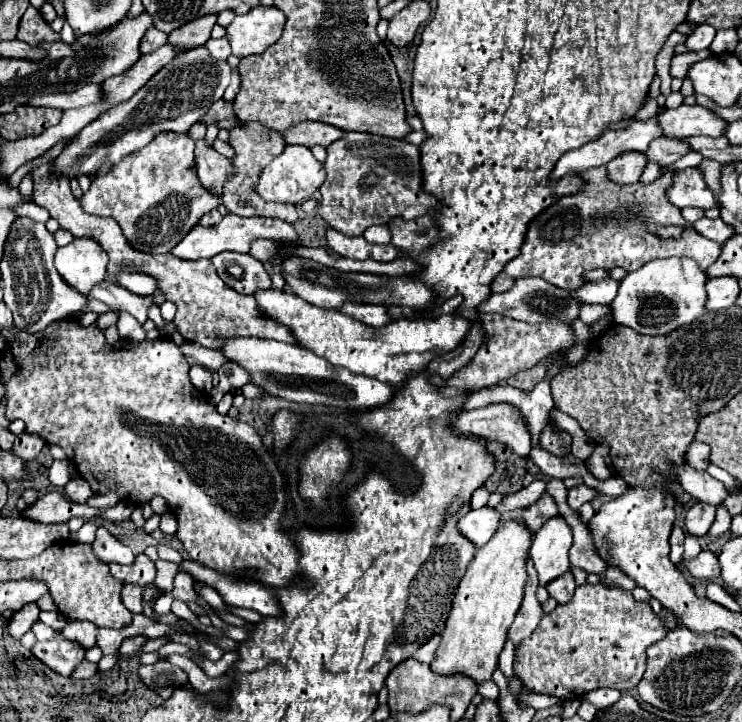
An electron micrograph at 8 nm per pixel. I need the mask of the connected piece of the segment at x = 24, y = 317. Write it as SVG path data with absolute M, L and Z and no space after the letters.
M17 218L5 242L5 254L1 260L1 282L3 302L13 312L17 328L25 328L35 334L47 324L65 318L79 318L87 306L87 296L77 294L53 266L53 254L57 250L53 234L45 224L37 224L29 218Z

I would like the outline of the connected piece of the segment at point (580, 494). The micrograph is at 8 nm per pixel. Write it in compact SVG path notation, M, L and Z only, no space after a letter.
M579 484L579 486L575 486L575 488L569 490L567 502L569 502L569 506L571 506L573 510L579 510L581 504L595 500L597 494L599 494L599 492L597 492L595 488L591 488L591 486L587 486L587 484Z

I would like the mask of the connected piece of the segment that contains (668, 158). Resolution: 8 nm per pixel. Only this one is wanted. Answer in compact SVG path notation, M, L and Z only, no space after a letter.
M655 138L649 144L649 150L645 152L649 160L657 160L661 166L669 166L677 162L681 156L689 154L689 142L685 140L671 140L671 138Z

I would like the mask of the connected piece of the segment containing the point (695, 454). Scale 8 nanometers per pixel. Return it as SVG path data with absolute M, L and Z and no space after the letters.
M693 442L685 454L685 460L691 468L705 472L709 466L709 446L701 442Z

